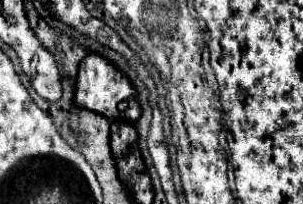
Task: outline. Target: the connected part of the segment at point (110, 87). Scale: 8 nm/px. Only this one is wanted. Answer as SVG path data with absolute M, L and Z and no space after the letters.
M90 53L82 61L78 77L76 77L76 89L74 89L74 99L72 99L74 105L88 109L92 113L104 115L108 119L124 119L124 121L136 123L140 117L140 105L134 97L136 97L136 91L134 91L132 83L110 61L102 59L100 55L94 55L94 53Z

